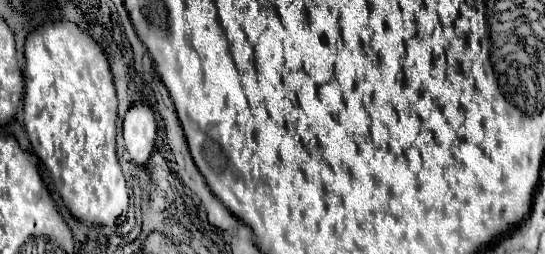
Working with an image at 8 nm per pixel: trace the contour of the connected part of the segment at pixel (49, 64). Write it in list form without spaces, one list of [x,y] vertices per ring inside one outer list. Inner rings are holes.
[[[59,20],[45,23],[26,39],[26,93],[24,93],[24,125],[34,153],[50,171],[56,191],[64,199],[70,213],[88,223],[114,225],[128,211],[128,189],[116,157],[116,87],[110,63],[102,47],[92,35],[84,33],[76,23]]]

